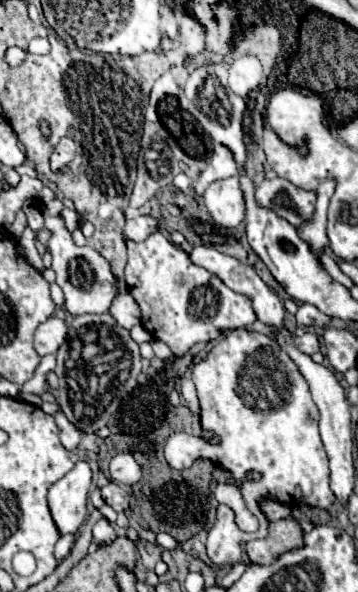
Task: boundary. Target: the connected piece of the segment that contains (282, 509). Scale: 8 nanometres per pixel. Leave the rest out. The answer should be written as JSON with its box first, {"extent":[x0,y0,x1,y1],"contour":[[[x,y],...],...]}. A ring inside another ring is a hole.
{"extent":[260,498,290,520],"contour":[[[272,498],[262,500],[260,508],[262,508],[262,512],[266,514],[268,520],[280,520],[280,518],[288,518],[290,516],[290,508],[286,504],[280,504],[278,500],[272,500]]]}

